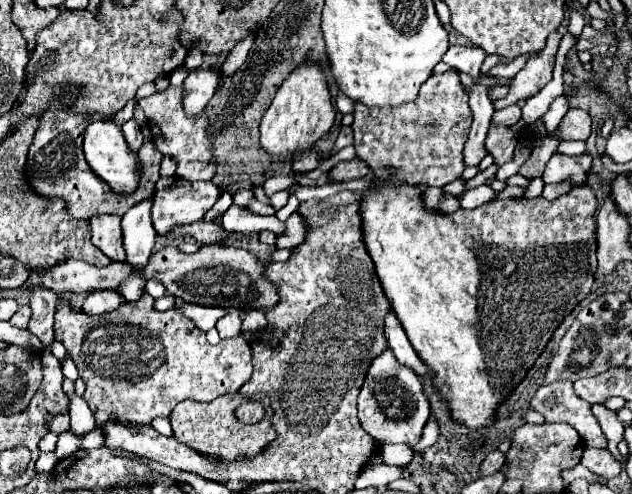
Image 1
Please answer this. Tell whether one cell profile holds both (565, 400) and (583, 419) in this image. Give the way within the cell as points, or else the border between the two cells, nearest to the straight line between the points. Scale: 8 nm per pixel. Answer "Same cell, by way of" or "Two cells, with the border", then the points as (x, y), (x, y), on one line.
Same cell, by way of (581, 404)

